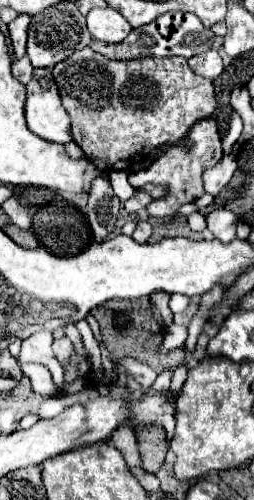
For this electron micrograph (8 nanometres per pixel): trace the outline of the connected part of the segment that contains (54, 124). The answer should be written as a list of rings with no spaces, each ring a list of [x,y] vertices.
[[[51,68],[33,70],[33,78],[27,84],[27,126],[33,134],[55,142],[71,142],[69,114],[65,112]]]

